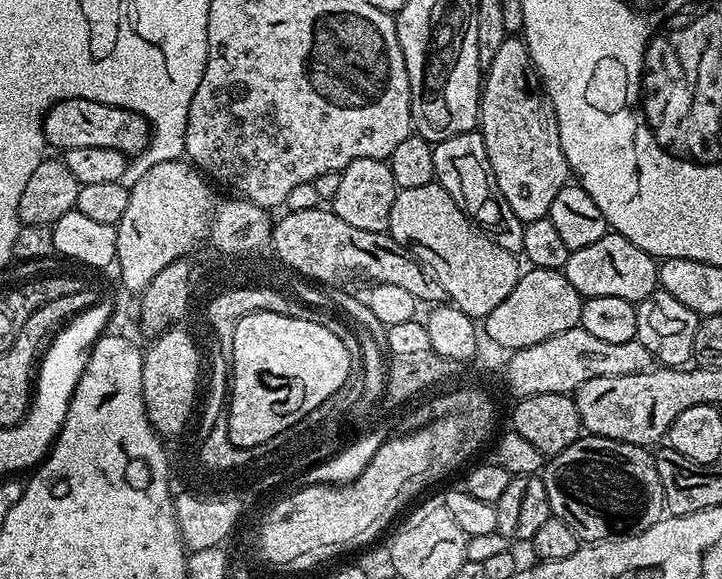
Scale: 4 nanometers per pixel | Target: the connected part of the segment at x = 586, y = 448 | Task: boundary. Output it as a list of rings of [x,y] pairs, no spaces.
[[[584,434],[566,446],[566,450],[551,457],[542,475],[552,515],[562,518],[581,542],[638,532],[654,526],[666,515],[655,455],[639,444]]]

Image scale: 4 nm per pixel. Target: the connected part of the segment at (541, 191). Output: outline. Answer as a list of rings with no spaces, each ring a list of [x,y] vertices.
[[[512,34],[505,38],[502,46],[495,52],[493,62],[483,73],[478,131],[490,158],[490,170],[494,170],[494,182],[498,182],[498,190],[502,190],[502,198],[506,198],[510,210],[518,214],[524,225],[545,219],[558,190],[562,190],[562,186],[569,183],[570,173],[566,154],[562,154],[558,118],[544,92],[544,85],[540,83],[540,78],[532,67],[530,50],[519,35]]]

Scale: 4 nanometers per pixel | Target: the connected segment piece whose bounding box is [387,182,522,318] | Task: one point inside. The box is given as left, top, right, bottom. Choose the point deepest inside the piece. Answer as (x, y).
(477, 275)

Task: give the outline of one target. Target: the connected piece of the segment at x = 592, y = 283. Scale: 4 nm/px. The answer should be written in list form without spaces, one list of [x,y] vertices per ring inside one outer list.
[[[611,230],[598,238],[598,242],[590,242],[590,246],[571,249],[562,271],[584,298],[626,298],[637,305],[658,288],[658,264],[654,257]]]

